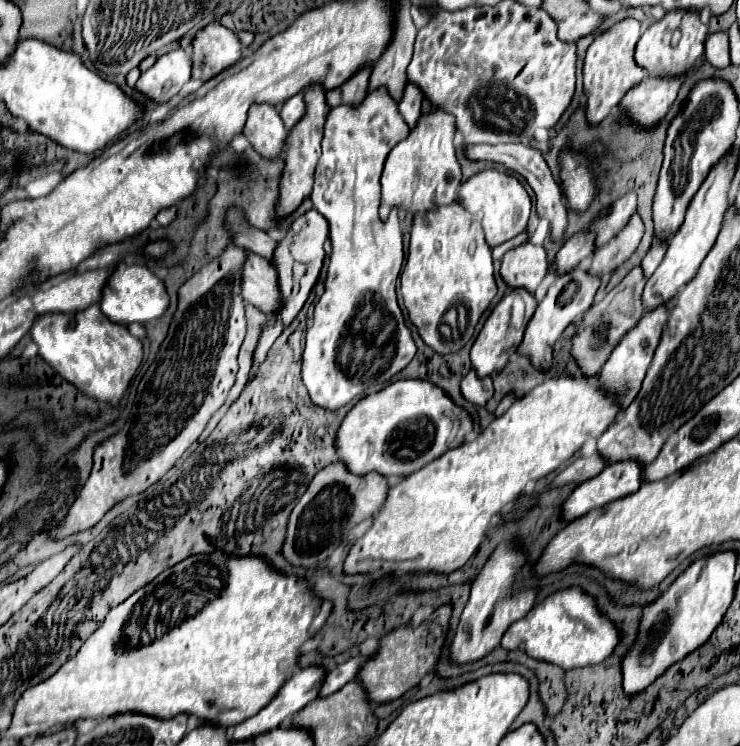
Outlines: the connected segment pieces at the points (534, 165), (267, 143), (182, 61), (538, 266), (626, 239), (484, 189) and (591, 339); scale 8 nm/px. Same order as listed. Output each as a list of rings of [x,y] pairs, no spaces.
[[[474,144],[474,146],[464,146],[464,156],[472,162],[500,162],[504,164],[508,170],[514,170],[518,174],[522,174],[528,184],[532,186],[532,190],[536,192],[536,210],[538,216],[550,222],[550,234],[554,240],[560,240],[566,228],[566,208],[564,208],[564,198],[562,198],[562,188],[558,186],[558,182],[554,180],[548,164],[544,162],[540,150],[526,146],[526,144],[500,144],[500,146],[490,146],[490,144]]]
[[[256,104],[248,114],[244,136],[256,148],[256,152],[260,152],[262,158],[276,160],[282,158],[286,150],[288,130],[284,128],[276,108],[268,104]]]
[[[172,50],[162,54],[156,64],[138,78],[136,90],[154,104],[166,104],[180,94],[190,76],[192,56],[184,50]]]
[[[532,242],[522,244],[504,254],[500,276],[510,288],[526,288],[534,294],[536,286],[542,282],[548,270],[544,246],[534,246]]]
[[[634,212],[630,216],[628,224],[612,240],[602,244],[592,254],[592,266],[590,266],[588,272],[602,276],[602,274],[610,274],[612,270],[616,270],[638,248],[642,234],[644,234],[644,224],[642,224],[638,212]]]
[[[488,168],[488,170],[482,170],[482,172],[470,176],[460,186],[458,202],[470,214],[472,222],[480,222],[484,236],[486,236],[486,244],[490,248],[496,248],[496,246],[512,240],[520,232],[524,232],[528,218],[530,218],[530,208],[532,208],[530,196],[528,196],[526,188],[520,184],[520,180],[510,174],[498,172],[494,168]]]
[[[638,266],[638,268],[630,270],[626,274],[626,278],[612,292],[608,292],[602,302],[594,304],[584,314],[582,324],[576,328],[576,336],[574,336],[572,348],[570,348],[570,356],[578,364],[582,376],[596,376],[602,370],[608,356],[612,354],[612,350],[622,340],[622,336],[638,324],[638,320],[642,318],[642,312],[644,312],[640,308],[640,292],[644,290],[644,284],[646,284],[646,280],[642,278],[642,270]]]

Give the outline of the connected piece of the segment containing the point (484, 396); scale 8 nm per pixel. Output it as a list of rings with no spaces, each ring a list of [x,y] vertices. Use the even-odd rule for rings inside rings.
[[[470,370],[462,380],[462,396],[472,402],[474,406],[486,406],[486,402],[492,398],[492,378],[478,378],[474,370]]]

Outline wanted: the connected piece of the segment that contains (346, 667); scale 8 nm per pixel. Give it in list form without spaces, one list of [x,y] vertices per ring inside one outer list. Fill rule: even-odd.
[[[356,656],[344,664],[340,664],[338,668],[334,668],[332,672],[328,672],[328,676],[324,678],[324,684],[320,686],[320,692],[318,692],[318,698],[324,698],[324,696],[330,696],[334,692],[338,692],[346,682],[354,680],[356,678],[356,672],[358,668],[368,660],[368,656]]]

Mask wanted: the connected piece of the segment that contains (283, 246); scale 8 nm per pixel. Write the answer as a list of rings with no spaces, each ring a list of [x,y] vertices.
[[[308,210],[306,214],[302,214],[300,218],[294,220],[288,236],[284,236],[274,252],[274,260],[272,264],[276,266],[278,272],[278,284],[280,284],[280,298],[282,298],[282,308],[280,312],[274,316],[276,322],[270,326],[264,326],[258,348],[254,352],[254,368],[252,374],[256,374],[258,366],[264,362],[266,352],[270,350],[270,346],[274,344],[274,340],[280,336],[280,332],[296,318],[296,314],[300,312],[300,308],[304,306],[310,290],[314,288],[318,274],[322,270],[322,262],[326,258],[326,250],[324,250],[324,242],[328,238],[328,224],[324,220],[324,216],[320,216],[316,210]]]

